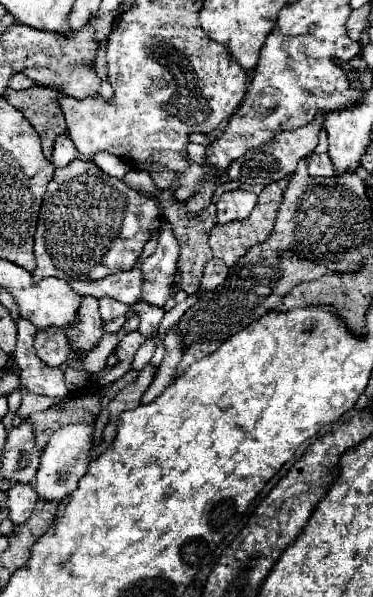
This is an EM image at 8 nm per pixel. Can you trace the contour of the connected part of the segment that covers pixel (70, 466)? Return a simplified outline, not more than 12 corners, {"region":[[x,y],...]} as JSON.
{"region":[[94,424],[62,426],[34,478],[38,496],[78,488],[94,448]]}

